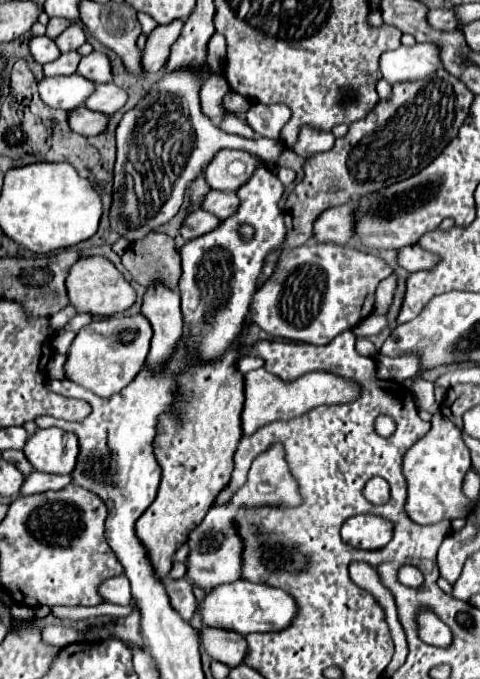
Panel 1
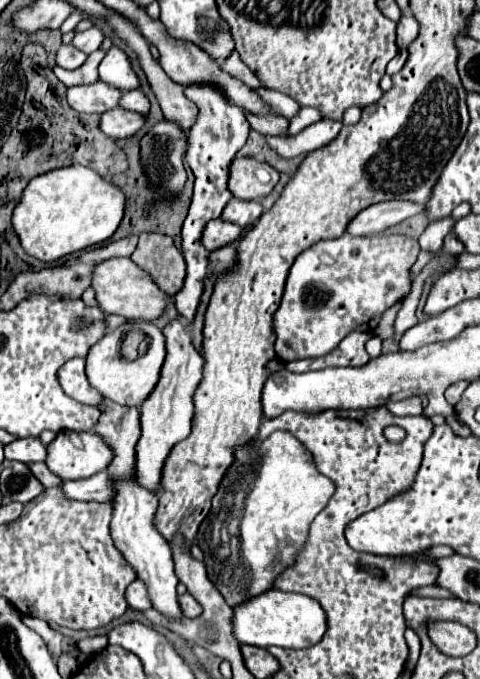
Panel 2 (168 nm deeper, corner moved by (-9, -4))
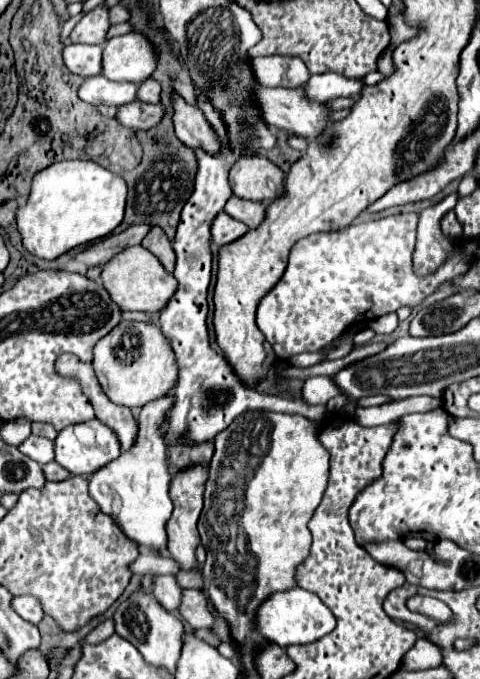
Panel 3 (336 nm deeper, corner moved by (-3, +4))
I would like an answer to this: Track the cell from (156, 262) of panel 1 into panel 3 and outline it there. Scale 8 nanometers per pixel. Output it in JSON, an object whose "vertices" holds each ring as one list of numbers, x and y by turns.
{"vertices":[[152,228,150,234,148,234,148,238,144,238,142,246,144,246,146,250,150,250,150,252,160,260,160,264,162,264,168,272,174,270,176,256,174,256,174,248,172,248,170,240,166,238,164,230,160,230,160,228]]}

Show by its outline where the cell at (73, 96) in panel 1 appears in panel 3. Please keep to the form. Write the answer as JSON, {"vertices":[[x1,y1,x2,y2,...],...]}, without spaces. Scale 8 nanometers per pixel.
{"vertices":[[102,74,86,78,78,90,80,98,88,104,94,104,94,106,100,106,100,104,122,106,122,104,136,100,136,92,138,92,138,84,112,82]]}

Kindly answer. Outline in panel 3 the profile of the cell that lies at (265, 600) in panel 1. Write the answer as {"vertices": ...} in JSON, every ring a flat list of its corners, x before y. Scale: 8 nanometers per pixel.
{"vertices":[[292,588,288,592,272,594,260,608,258,608,258,632,264,634,270,642,288,648,294,644,310,644,320,640,322,636,330,634,336,628,336,618,330,608,312,592,304,588]]}

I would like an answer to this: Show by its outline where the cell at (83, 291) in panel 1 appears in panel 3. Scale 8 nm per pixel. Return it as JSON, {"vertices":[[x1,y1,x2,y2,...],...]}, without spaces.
{"vertices":[[130,246,128,250,116,254,108,264,104,264,100,280,108,294,112,296,112,300,122,310,140,310,146,314,162,312,178,288,176,278,168,274,164,266,158,262,158,258,144,246]]}

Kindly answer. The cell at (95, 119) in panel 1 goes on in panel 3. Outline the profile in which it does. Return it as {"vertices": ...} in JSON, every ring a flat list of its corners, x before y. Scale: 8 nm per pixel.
{"vertices":[[134,100,118,108,120,124,132,130,150,130,160,124,162,116,164,116,162,104,146,104,146,102]]}

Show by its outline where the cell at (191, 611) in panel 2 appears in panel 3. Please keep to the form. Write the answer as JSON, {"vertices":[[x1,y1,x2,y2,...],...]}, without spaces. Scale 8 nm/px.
{"vertices":[[184,590,184,602,180,604,180,616,194,630,214,626,214,616,208,608,208,596,200,590]]}

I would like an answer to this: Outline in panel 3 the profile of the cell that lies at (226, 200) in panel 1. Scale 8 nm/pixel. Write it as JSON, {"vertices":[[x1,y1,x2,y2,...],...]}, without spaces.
{"vertices":[[232,196,226,206,224,212,228,212,232,218,244,222,248,228,256,228,262,224,262,220,266,218,266,208,268,204,260,204,260,202,248,202,242,200,238,196]]}

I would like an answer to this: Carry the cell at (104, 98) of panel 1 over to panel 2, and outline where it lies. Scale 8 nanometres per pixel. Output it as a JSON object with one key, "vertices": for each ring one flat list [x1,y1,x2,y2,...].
{"vertices":[[138,88,136,90,130,90,130,92,124,92,118,104,124,110,132,110,132,112,140,112,140,114,146,114,148,108,150,108,148,98]]}

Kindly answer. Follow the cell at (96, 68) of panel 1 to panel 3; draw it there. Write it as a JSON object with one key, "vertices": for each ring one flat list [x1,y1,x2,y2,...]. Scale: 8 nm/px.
{"vertices":[[130,32,110,38,104,46,102,74,108,80,142,84,158,66,156,46,142,34]]}

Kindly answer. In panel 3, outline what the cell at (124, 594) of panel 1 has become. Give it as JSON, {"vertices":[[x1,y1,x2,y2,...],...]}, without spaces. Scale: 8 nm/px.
{"vertices":[[158,576,154,590,164,608,168,608,170,612,178,610,182,602,182,586,176,582,174,576]]}

